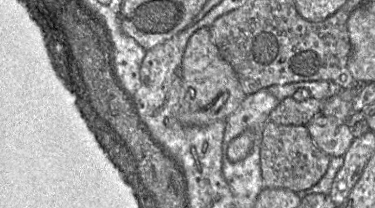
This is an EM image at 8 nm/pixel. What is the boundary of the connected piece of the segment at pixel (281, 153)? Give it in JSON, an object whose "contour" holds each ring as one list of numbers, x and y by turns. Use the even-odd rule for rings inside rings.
{"contour":[[269,120,260,133,260,168,264,188,294,192,310,189,325,174,330,159,315,144,305,125,278,125]]}

